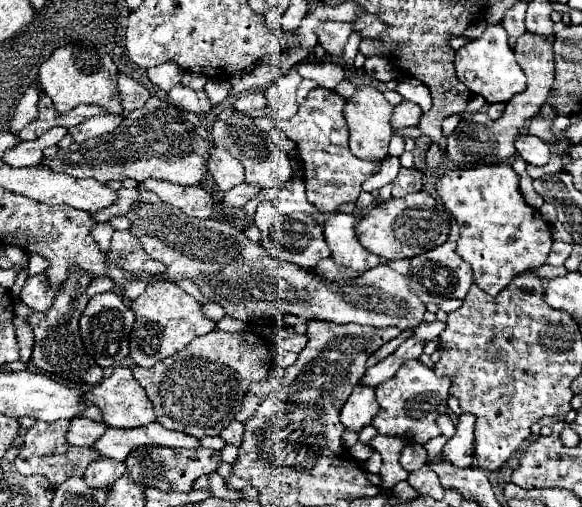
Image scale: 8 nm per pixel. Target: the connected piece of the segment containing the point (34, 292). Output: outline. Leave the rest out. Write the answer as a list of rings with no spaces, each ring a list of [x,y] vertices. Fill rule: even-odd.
[[[36,274],[26,280],[20,300],[28,304],[34,312],[46,312],[51,307],[54,300],[55,292],[50,288],[48,279],[44,274]]]

